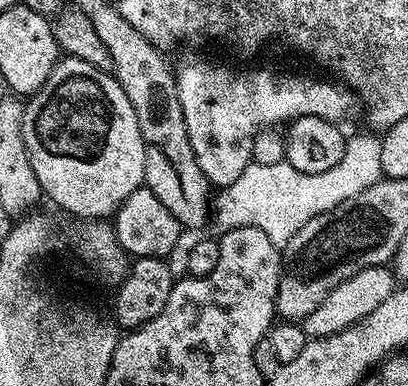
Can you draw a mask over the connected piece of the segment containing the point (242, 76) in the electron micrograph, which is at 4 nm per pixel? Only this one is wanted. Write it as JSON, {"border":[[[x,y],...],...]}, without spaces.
{"border":[[[197,58],[182,70],[178,69],[176,76],[187,140],[191,140],[199,168],[210,176],[236,176],[243,172],[253,161],[253,141],[260,130],[277,128],[303,116],[317,116],[341,124],[353,110],[354,99],[344,85],[333,80],[324,82],[309,74],[236,70],[233,66],[220,66],[217,62]]]}

